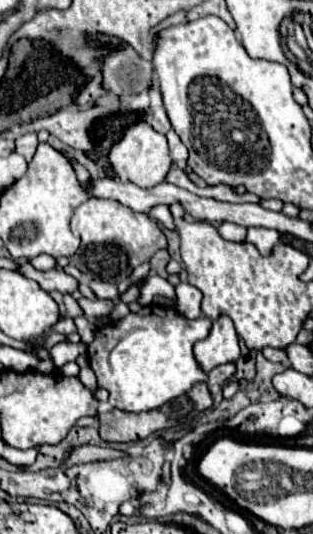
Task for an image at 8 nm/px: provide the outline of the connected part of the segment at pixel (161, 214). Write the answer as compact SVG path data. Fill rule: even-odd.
M156 206L156 208L152 208L152 212L150 212L150 216L152 218L156 218L164 228L168 228L168 230L174 230L174 224L172 224L172 216L170 216L170 210L168 208L164 208L164 206Z

